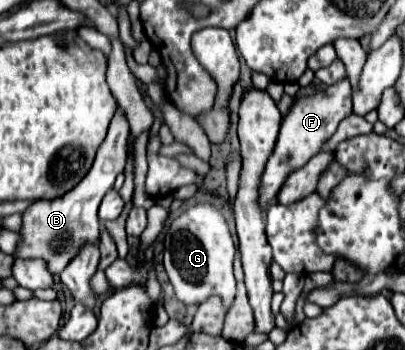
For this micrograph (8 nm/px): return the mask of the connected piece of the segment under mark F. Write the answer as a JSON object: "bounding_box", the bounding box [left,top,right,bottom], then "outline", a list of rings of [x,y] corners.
{"bounding_box":[259,76,351,210],"outline":[[[347,76],[343,80],[339,80],[337,84],[329,86],[325,92],[317,92],[313,96],[305,96],[295,102],[295,106],[291,108],[287,118],[281,122],[277,146],[265,166],[265,174],[261,180],[261,198],[259,198],[263,210],[275,198],[275,194],[279,192],[287,174],[305,166],[309,162],[309,158],[321,150],[323,142],[333,136],[339,122],[349,114],[351,114],[351,84],[349,84]]]}

